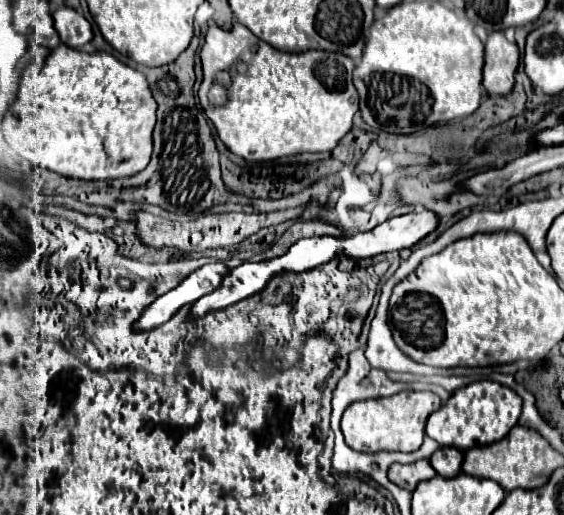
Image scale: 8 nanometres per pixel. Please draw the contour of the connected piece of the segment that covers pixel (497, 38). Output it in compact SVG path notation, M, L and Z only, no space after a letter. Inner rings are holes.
M504 32L488 34L484 56L482 86L488 94L508 94L514 86L514 72L518 68L520 52L516 42L508 42Z

